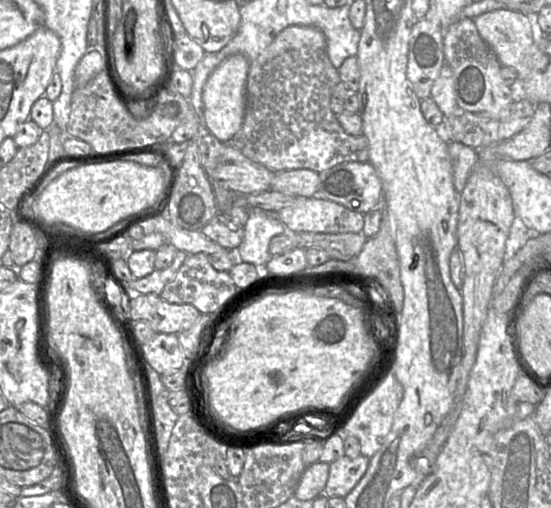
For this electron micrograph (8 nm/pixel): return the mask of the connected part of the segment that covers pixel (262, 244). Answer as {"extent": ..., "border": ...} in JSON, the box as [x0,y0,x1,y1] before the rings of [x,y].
{"extent":[236,208,286,266],"border":[[[260,208],[248,209],[248,220],[244,225],[244,237],[236,249],[240,261],[265,266],[271,255],[270,240],[286,231],[280,220]]]}

